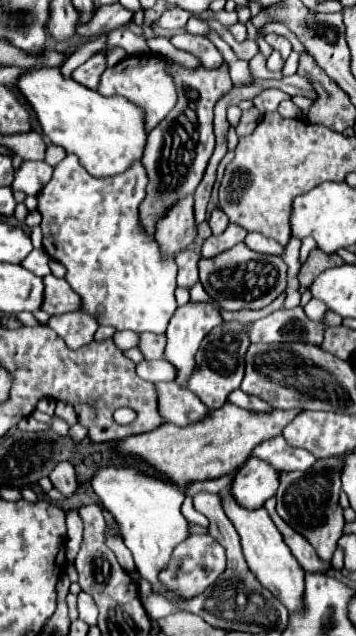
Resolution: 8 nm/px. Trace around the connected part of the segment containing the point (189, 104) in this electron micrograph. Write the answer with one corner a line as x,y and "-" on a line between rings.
166,58
166,70
172,76
178,92
178,102
174,110
148,134
148,142
144,148
144,166
148,170
148,188
146,198
140,206
142,226
150,236
154,236
154,224
158,216
170,208
178,198
192,194
200,184
206,164
214,152
216,136
214,136
214,106
216,102
230,92
232,82
228,76
228,64
224,62
220,68
208,70
204,66
186,68
170,58

